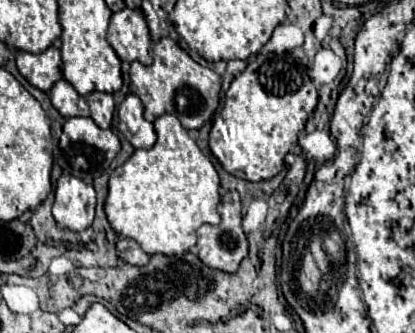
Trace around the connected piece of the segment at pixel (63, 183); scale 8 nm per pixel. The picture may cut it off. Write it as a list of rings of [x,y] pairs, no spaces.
[[[60,176],[54,192],[52,216],[62,228],[82,232],[94,220],[96,192],[94,186],[74,176]]]

